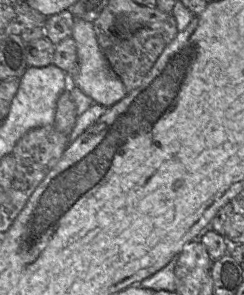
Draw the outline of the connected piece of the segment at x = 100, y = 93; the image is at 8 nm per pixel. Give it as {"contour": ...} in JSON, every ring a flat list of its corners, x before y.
{"contour":[[74,18,72,38,77,48,77,66,69,74,70,85,77,86,92,100,106,107,111,107,127,95,121,79,113,72,104,56,94,31,94,24,80,18]]}

